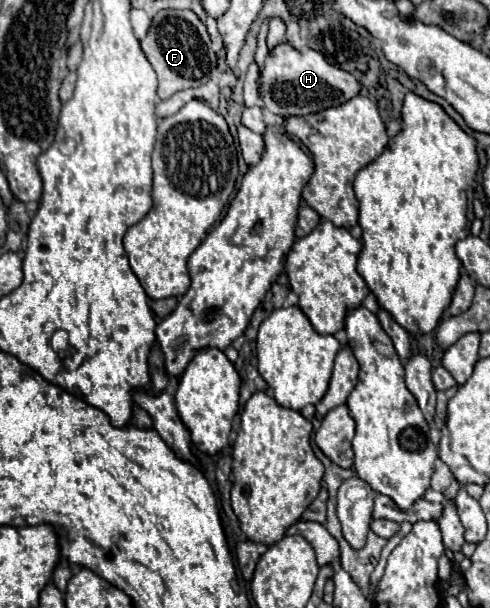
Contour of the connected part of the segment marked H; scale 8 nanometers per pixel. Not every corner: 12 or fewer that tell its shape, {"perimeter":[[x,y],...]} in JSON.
{"perimeter":[[288,42],[268,52],[260,100],[278,118],[360,94],[350,72]]}

